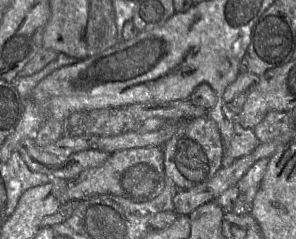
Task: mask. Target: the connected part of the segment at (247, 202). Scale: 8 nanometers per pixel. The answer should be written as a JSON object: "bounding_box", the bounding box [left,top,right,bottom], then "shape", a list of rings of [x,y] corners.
{"bounding_box":[232,158,269,214],"shape":[[[269,158],[258,160],[238,181],[239,195],[232,212],[235,214],[251,213],[254,197],[260,187],[268,162]]]}

